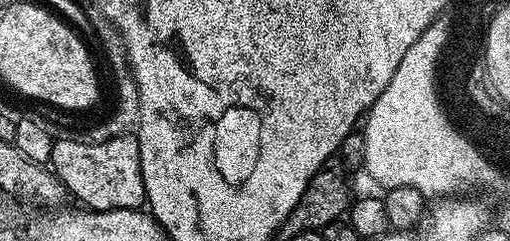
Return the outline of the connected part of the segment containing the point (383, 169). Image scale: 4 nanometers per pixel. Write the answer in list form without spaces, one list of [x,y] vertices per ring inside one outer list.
[[[433,20],[428,30],[412,42],[400,66],[396,66],[392,82],[384,86],[380,98],[376,98],[367,112],[367,126],[361,131],[364,172],[376,183],[383,184],[383,189],[418,188],[427,198],[444,198],[450,196],[450,188],[477,179],[486,168],[470,144],[451,131],[434,100],[431,73],[443,37],[446,37],[444,22]]]

